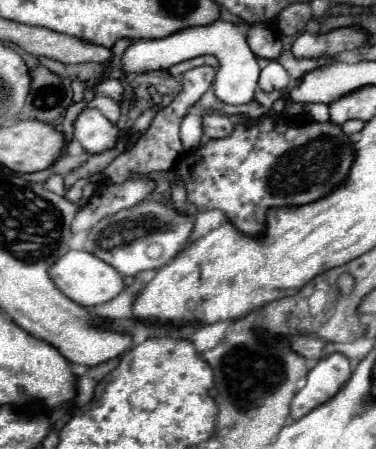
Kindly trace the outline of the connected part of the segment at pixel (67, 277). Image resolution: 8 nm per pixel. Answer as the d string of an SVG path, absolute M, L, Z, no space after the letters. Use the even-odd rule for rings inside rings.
M68 251L48 269L48 275L66 297L70 297L74 303L82 307L102 305L124 291L122 275L112 265L104 263L102 259L98 259L88 251Z

